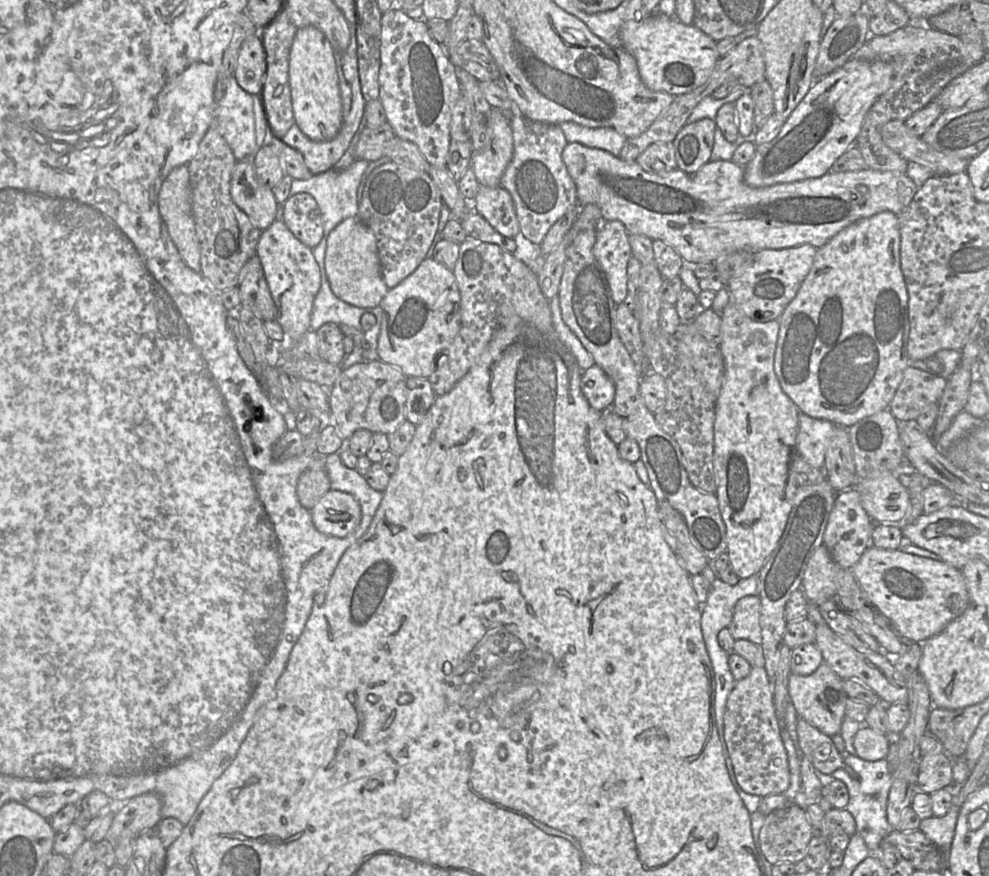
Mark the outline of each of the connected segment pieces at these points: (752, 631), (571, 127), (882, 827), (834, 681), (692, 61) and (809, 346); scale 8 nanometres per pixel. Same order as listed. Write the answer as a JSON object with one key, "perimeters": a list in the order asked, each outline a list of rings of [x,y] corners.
{"perimeters":[[[[747,595],[737,601],[728,627],[735,640],[744,639],[761,645],[760,608],[757,595]]],[[[575,122],[559,124],[568,143],[576,142],[587,147],[605,150],[619,157],[627,137],[610,127],[591,128]]],[[[843,752],[844,768],[839,768],[830,776],[842,781],[849,793],[849,801],[844,809],[855,819],[857,833],[865,841],[872,854],[879,855],[883,839],[893,830],[887,820],[887,799],[892,786],[893,775],[886,759],[875,761],[864,760],[856,754]]],[[[822,662],[810,675],[791,673],[788,678],[788,696],[798,717],[828,736],[840,734],[842,723],[846,718],[845,709],[849,697],[844,690],[843,679],[826,663]]],[[[656,12],[641,21],[624,21],[619,31],[619,46],[630,53],[637,62],[643,83],[652,91],[666,92],[673,96],[691,92],[710,77],[720,56],[716,41],[693,24],[683,24],[676,18]]],[[[884,211],[854,222],[817,249],[808,275],[802,282],[796,296],[787,305],[780,318],[777,319],[780,327],[774,355],[774,372],[782,390],[801,412],[814,418],[831,421],[837,426],[848,428],[864,417],[889,407],[910,360],[907,351],[909,337],[908,292],[900,266],[900,243],[898,216],[890,211]]]]}

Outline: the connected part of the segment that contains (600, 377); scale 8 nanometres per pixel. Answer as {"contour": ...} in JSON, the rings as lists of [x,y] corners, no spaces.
{"contour":[[[596,364],[583,371],[581,390],[590,406],[597,411],[602,411],[608,405],[613,404],[615,384]]]}

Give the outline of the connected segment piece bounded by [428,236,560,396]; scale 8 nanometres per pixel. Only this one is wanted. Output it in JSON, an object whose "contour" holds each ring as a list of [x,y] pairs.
{"contour":[[[467,236],[459,244],[459,255],[452,272],[460,293],[460,329],[453,342],[438,355],[435,370],[428,377],[436,396],[448,393],[469,372],[489,344],[495,331],[502,326],[527,323],[534,326],[542,336],[550,336],[552,340],[560,341],[554,331],[548,300],[539,287],[537,275],[513,253],[496,244],[485,243]]]}

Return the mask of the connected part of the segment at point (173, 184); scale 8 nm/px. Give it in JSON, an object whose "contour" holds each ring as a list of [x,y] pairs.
{"contour":[[[175,167],[164,179],[158,193],[158,209],[168,234],[184,263],[192,270],[200,270],[200,246],[191,208],[191,191],[188,168]]]}

